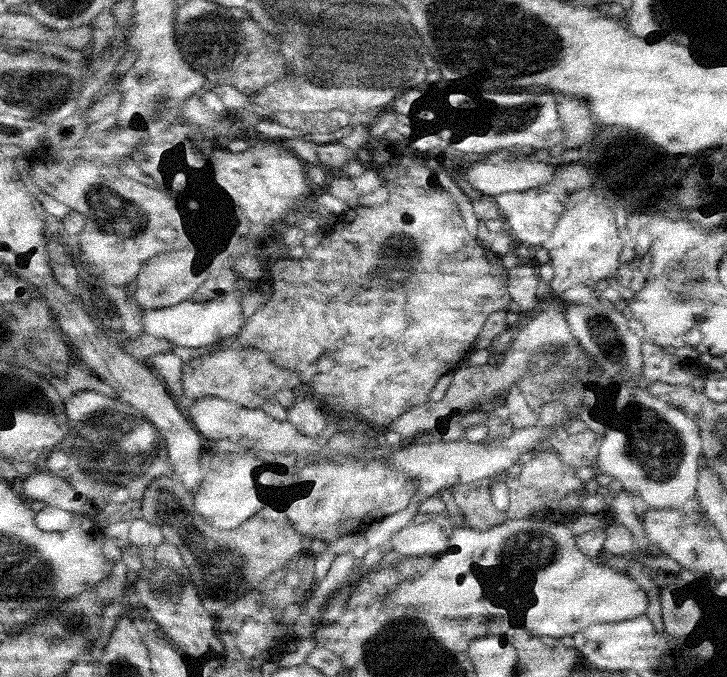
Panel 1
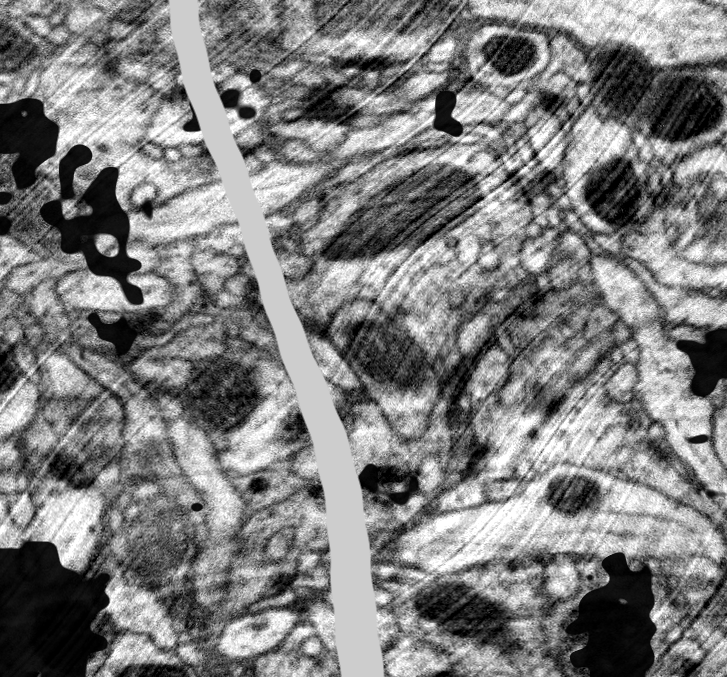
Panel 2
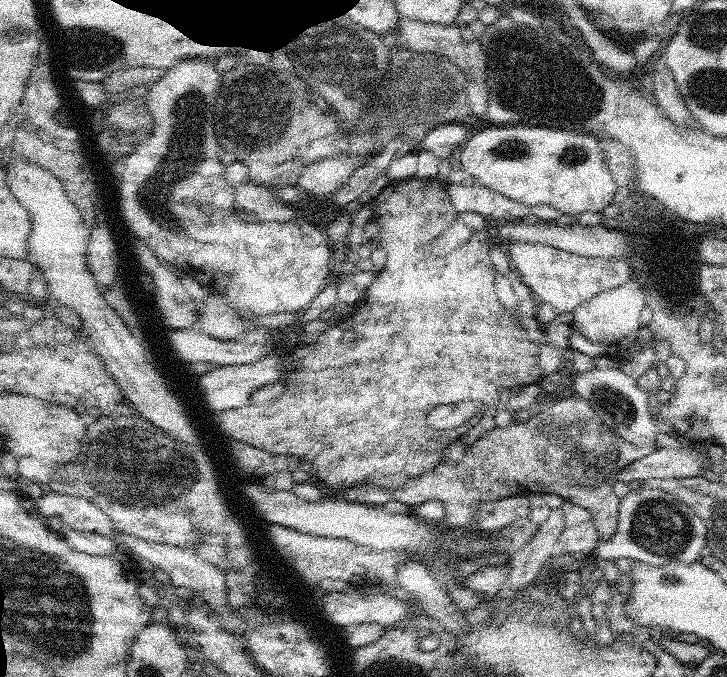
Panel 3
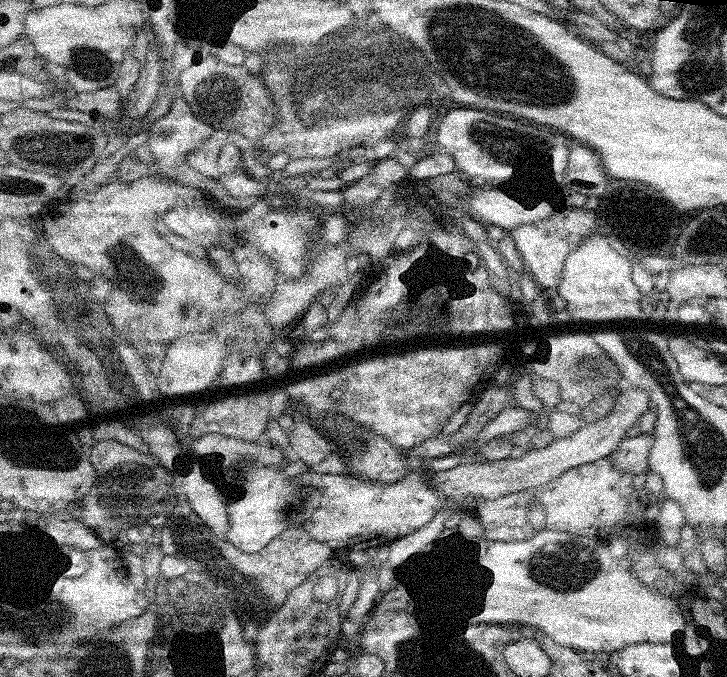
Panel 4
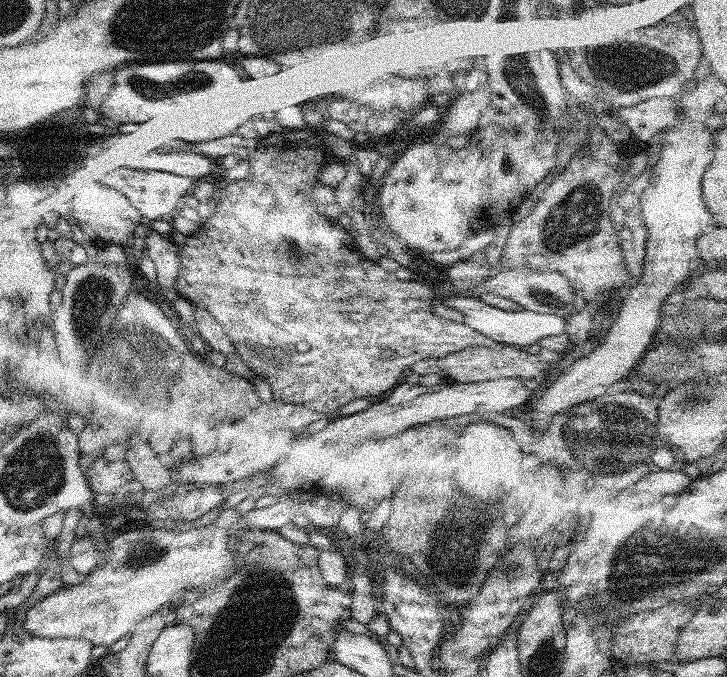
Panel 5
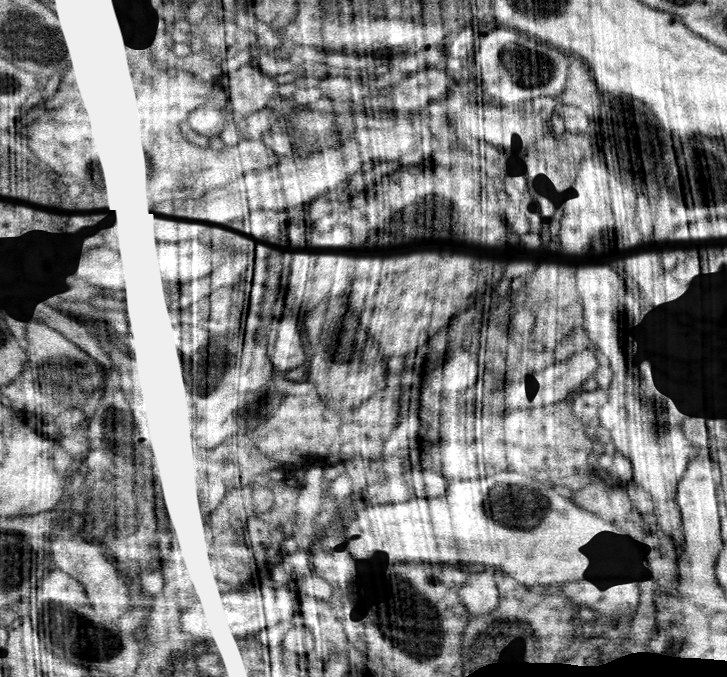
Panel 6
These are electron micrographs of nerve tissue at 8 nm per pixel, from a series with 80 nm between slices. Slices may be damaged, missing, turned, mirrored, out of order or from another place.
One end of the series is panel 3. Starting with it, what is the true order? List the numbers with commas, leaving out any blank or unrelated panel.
3, 5, 1, 4, 6, 2

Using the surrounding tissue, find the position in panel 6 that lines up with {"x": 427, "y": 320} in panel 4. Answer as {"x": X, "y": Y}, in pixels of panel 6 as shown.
{"x": 433, "y": 228}

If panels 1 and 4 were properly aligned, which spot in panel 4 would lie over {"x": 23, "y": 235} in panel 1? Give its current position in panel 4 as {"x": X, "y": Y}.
{"x": 44, "y": 306}

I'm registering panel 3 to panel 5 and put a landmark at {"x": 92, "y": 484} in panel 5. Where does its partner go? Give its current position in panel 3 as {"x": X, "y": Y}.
{"x": 602, "y": 537}

